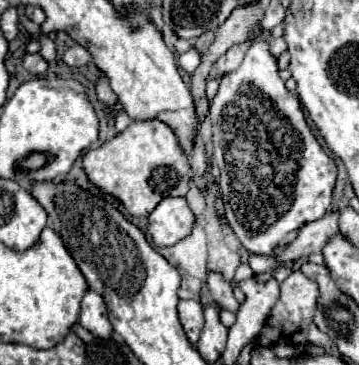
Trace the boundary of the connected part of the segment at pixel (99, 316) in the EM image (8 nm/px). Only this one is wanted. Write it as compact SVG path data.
M87 291L87 295L81 301L81 315L79 323L91 331L99 339L111 339L113 327L105 315L105 303L103 297L95 291Z

